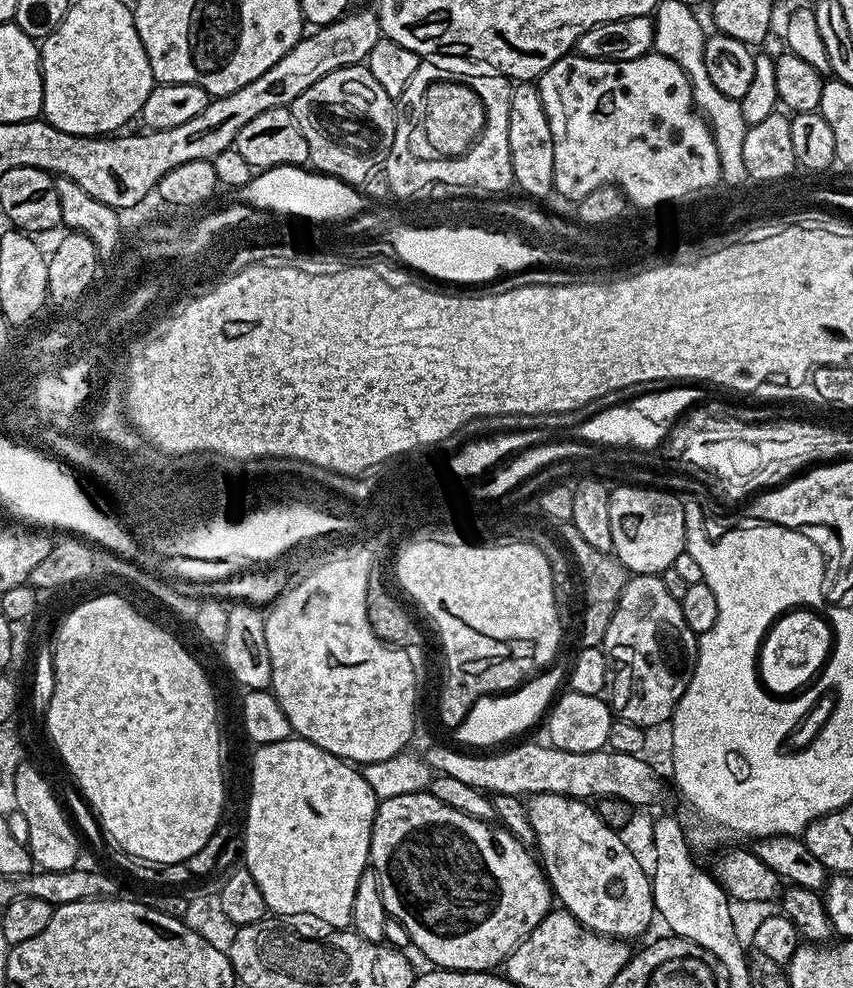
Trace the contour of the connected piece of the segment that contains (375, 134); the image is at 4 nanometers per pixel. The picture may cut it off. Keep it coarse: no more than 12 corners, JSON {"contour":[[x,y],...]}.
{"contour":[[363,63],[290,105],[308,164],[363,185],[397,138]]}

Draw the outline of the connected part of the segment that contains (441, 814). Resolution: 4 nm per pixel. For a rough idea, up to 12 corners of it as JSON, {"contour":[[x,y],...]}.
{"contour":[[376,806],[385,913],[438,968],[496,970],[554,908],[503,826]]}

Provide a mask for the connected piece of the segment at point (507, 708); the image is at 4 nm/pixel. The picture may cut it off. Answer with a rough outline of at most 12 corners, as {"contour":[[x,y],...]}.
{"contour":[[533,675],[481,697],[454,729],[461,745],[500,746],[549,711],[562,676]]}

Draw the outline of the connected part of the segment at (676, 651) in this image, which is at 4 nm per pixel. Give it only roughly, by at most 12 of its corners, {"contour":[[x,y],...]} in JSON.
{"contour":[[661,577],[625,584],[602,651],[615,719],[671,721],[698,636]]}

